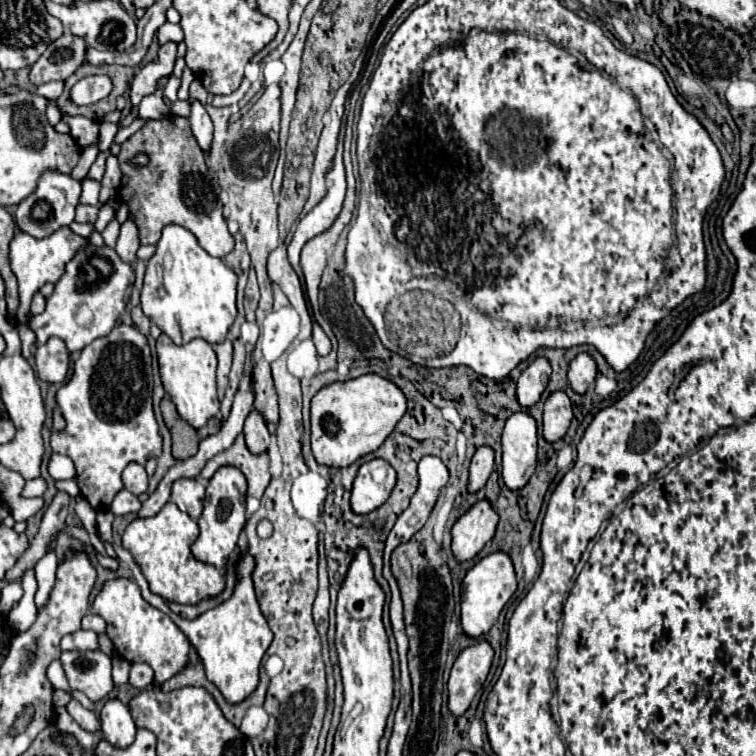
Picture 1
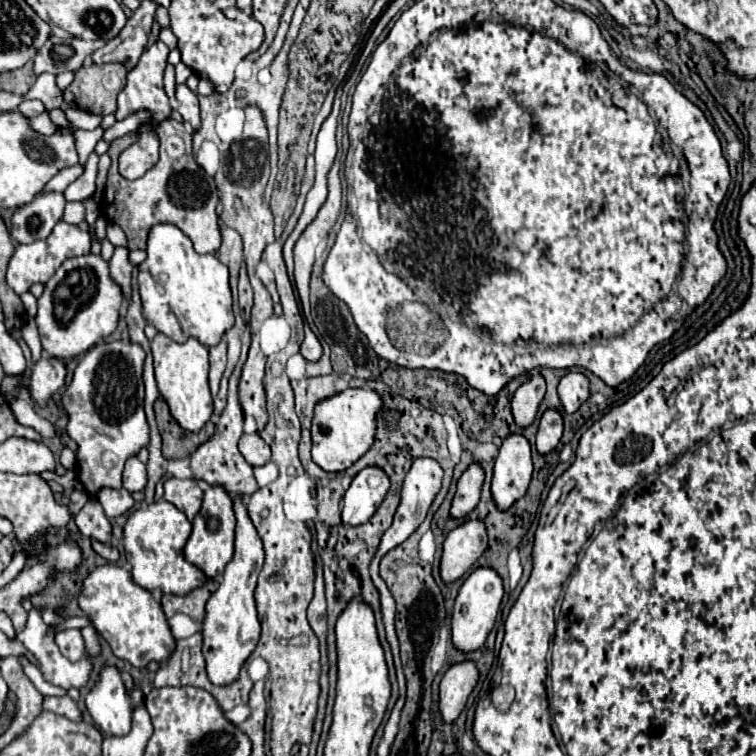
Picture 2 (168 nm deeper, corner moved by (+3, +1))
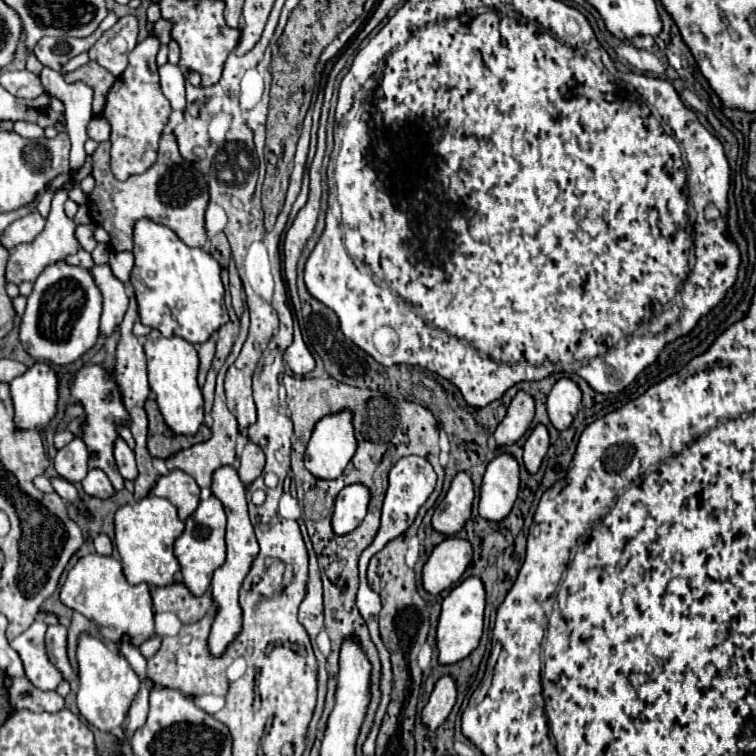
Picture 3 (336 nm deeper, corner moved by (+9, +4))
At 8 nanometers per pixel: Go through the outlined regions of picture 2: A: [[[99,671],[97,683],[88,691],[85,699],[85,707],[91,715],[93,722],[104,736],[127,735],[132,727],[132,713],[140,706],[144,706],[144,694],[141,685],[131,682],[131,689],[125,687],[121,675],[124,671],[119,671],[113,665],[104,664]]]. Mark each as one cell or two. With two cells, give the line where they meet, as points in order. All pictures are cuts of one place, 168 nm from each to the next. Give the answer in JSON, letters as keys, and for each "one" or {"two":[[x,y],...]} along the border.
{"A":"one"}

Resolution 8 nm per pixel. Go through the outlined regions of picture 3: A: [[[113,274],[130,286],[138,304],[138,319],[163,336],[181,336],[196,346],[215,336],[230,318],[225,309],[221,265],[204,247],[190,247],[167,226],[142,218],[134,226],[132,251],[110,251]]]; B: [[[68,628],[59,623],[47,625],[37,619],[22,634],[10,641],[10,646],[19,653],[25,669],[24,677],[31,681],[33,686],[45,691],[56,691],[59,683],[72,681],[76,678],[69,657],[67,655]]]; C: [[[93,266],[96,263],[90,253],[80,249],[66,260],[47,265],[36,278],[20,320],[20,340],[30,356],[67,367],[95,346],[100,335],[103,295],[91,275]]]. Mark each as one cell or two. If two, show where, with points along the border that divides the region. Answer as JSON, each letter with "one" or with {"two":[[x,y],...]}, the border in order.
{"A":{"two":[[132,251],[133,264],[129,276],[130,285]]},"B":{"two":[[48,625],[44,638],[46,654],[64,679]]},"C":{"two":[[65,260],[77,265],[89,270]]}}

